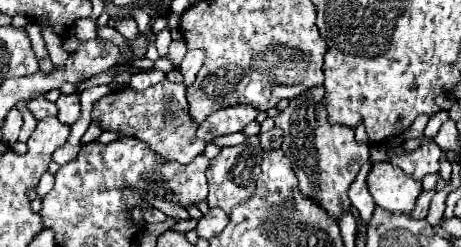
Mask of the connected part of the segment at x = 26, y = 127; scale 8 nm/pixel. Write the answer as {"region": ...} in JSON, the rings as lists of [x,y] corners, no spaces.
{"region":[[[20,102],[20,104],[16,104],[16,108],[22,112],[22,116],[24,116],[24,124],[22,124],[22,130],[20,130],[20,142],[26,142],[26,138],[30,136],[30,132],[36,128],[36,118],[28,112],[28,108],[26,108],[26,102]]]}

